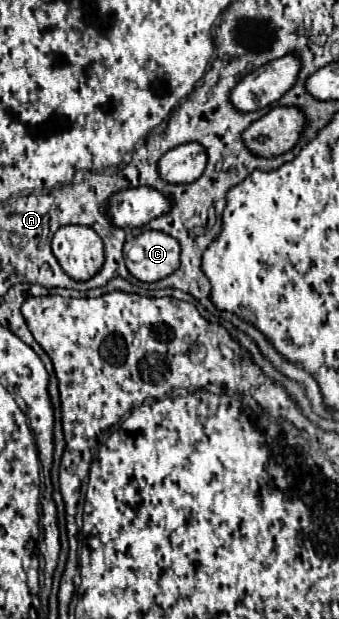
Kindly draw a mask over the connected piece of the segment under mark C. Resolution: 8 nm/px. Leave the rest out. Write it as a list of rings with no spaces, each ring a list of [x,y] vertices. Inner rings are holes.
[[[145,230],[129,240],[123,254],[129,272],[143,282],[157,282],[173,274],[173,270],[181,264],[181,244],[177,238],[157,230]]]

